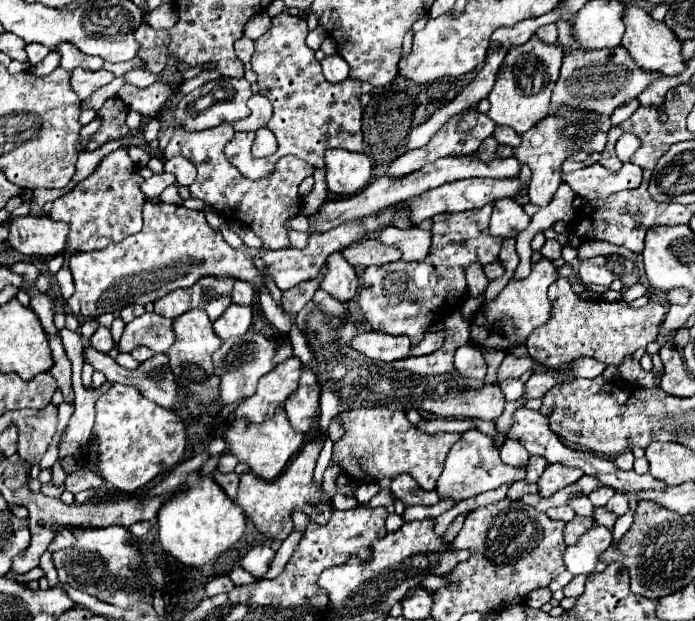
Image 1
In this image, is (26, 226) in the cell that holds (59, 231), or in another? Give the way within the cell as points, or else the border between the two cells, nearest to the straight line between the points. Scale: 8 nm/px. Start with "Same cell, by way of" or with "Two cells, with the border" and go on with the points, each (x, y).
Same cell, by way of (42, 231)

